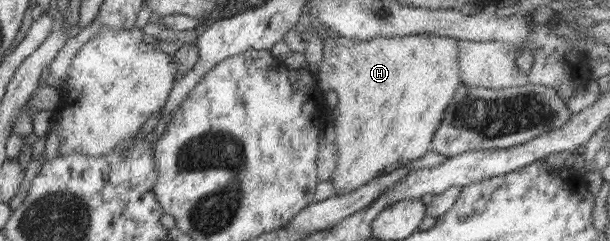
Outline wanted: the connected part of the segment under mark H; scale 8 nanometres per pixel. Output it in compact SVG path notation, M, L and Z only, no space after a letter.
M323 28L320 35L324 35L324 44L323 59L317 67L317 85L325 92L335 91L339 98L333 124L336 156L339 158L335 172L328 181L335 185L335 196L341 196L431 152L435 131L441 125L455 92L463 84L458 64L458 39L417 34L375 36L359 41L328 33Z

